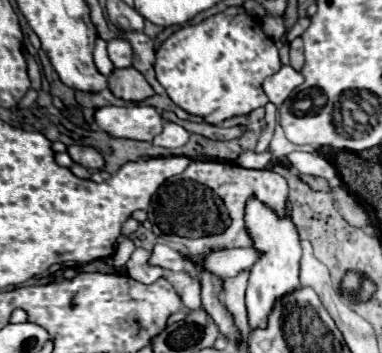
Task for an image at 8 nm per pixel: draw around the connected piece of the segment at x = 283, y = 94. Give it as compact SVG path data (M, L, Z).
M284 65L278 73L270 75L264 81L264 93L268 95L268 99L278 107L284 103L284 99L292 93L294 87L298 87L304 81L304 77L294 71L290 65Z

